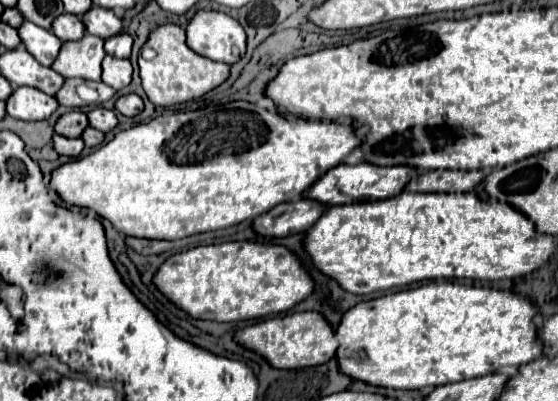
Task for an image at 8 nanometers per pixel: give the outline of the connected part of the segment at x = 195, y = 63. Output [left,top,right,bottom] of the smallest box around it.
[138,23,229,105]

